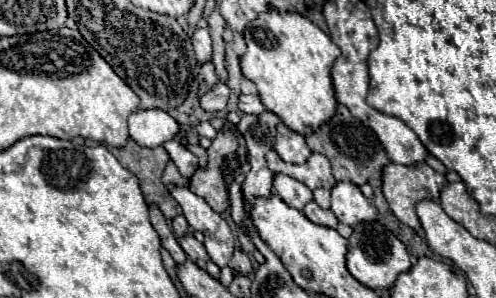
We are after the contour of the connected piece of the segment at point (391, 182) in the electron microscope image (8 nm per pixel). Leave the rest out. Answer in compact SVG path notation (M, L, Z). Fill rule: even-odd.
M390 163L384 167L384 179L382 179L382 191L384 197L392 209L392 213L408 227L420 231L422 225L418 221L416 215L416 205L420 203L420 199L432 199L438 201L440 199L440 191L448 185L446 177L436 173L432 167L428 167L426 163L422 165L414 165L414 167L406 167L406 165L398 165L398 163Z

